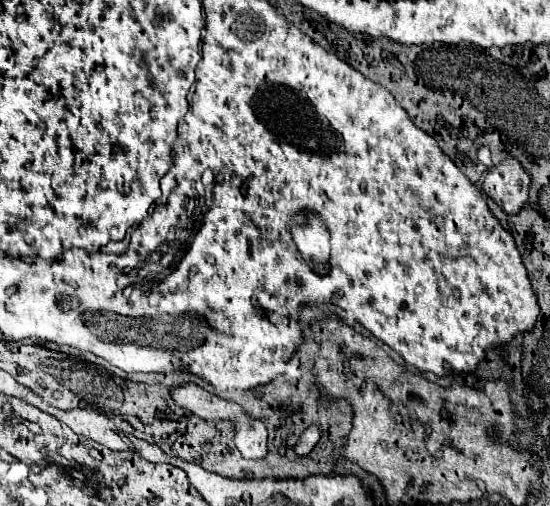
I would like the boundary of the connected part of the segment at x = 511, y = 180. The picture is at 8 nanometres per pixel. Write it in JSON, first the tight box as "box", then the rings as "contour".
{"box":[483,158,529,214],"contour":[[[509,158],[499,166],[487,170],[483,190],[507,214],[517,214],[527,202],[529,176],[525,174],[523,166],[515,158]]]}

